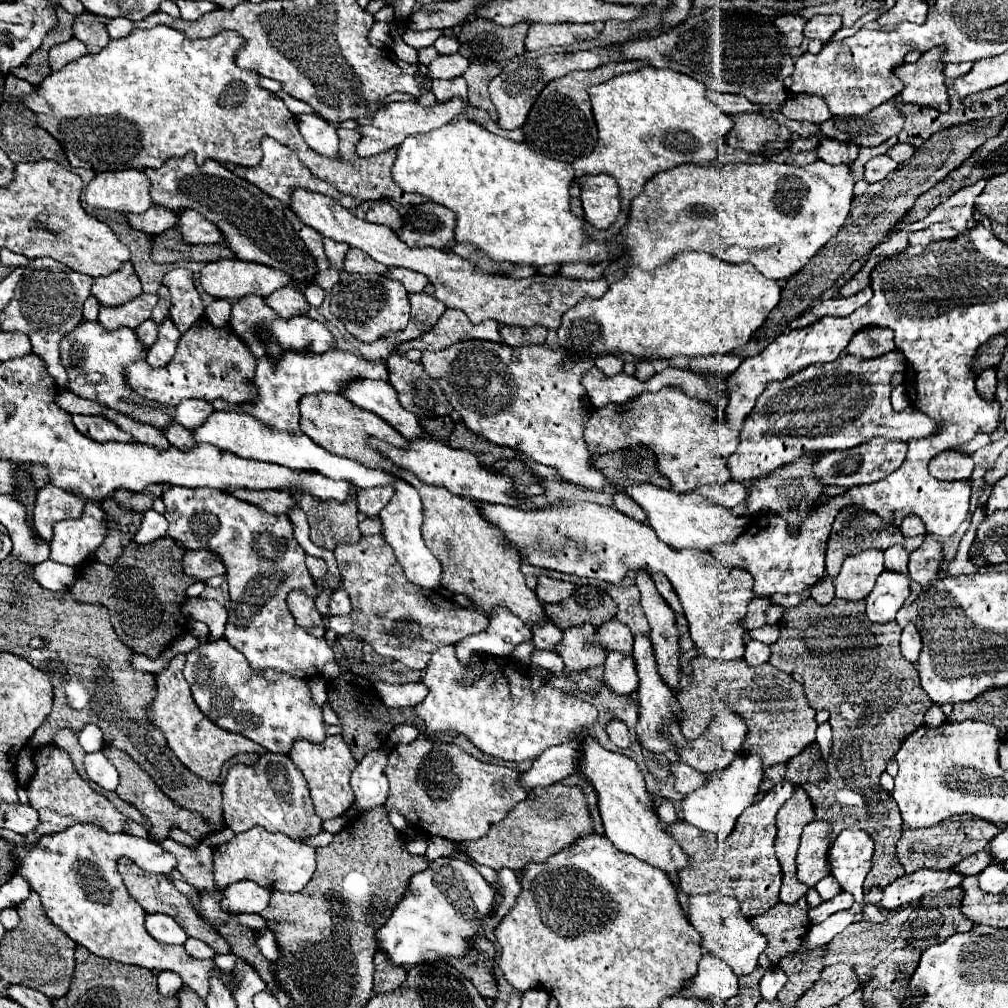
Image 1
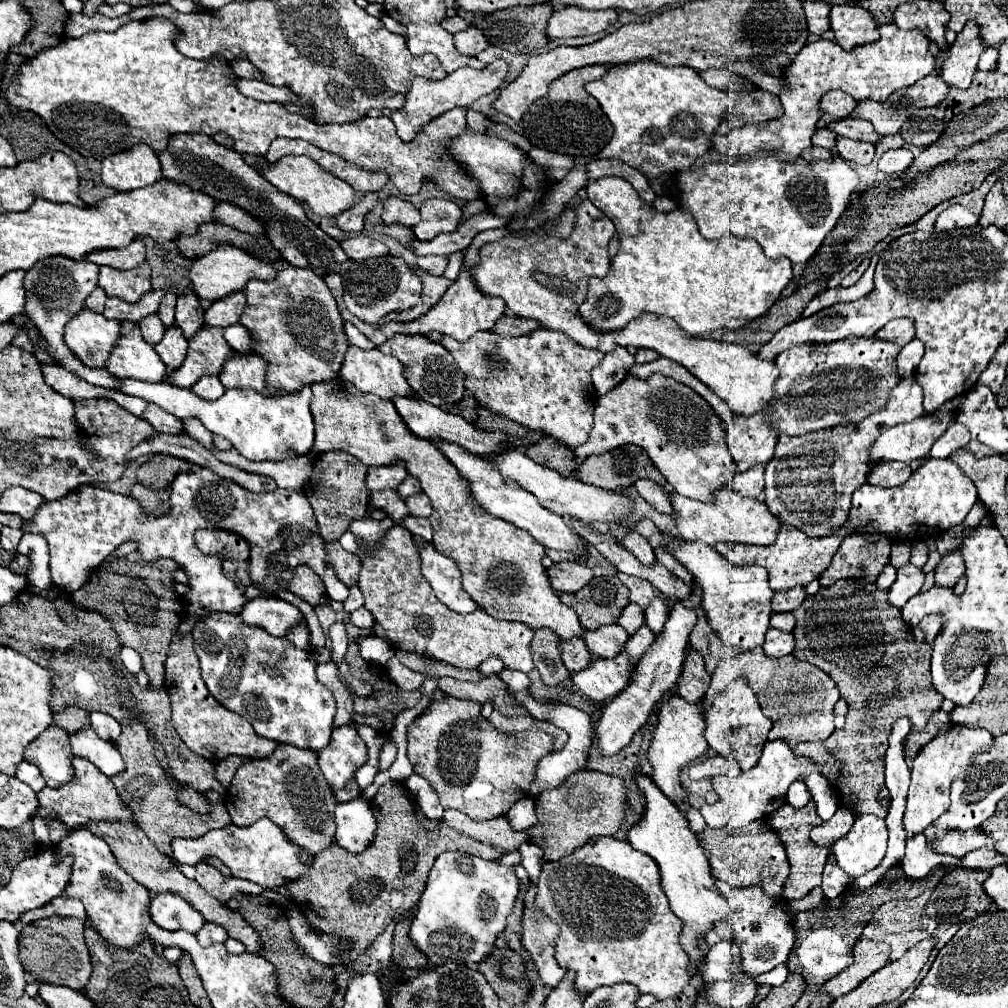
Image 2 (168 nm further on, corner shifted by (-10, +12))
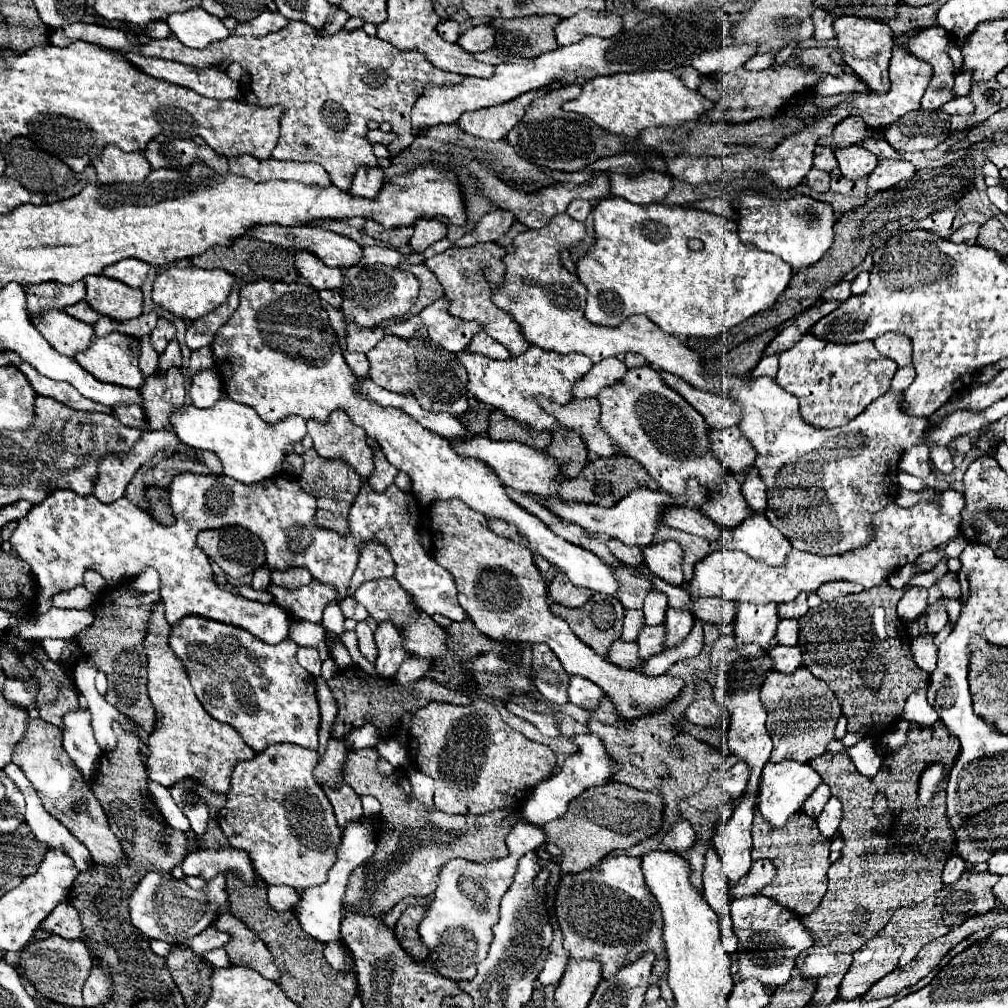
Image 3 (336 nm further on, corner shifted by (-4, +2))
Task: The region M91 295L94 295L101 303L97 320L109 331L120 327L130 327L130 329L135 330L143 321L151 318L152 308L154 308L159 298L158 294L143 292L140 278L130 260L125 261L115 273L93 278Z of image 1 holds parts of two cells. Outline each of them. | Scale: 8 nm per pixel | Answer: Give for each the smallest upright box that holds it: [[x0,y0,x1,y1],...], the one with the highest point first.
[[91,260,142,306],[97,292,158,331]]

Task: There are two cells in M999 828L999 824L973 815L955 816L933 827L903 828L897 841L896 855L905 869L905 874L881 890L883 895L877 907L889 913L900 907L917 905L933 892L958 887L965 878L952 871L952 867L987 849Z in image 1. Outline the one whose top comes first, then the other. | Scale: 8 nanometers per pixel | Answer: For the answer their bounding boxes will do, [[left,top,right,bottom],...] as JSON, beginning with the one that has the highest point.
[[896,815,999,873],[877,869,965,913]]

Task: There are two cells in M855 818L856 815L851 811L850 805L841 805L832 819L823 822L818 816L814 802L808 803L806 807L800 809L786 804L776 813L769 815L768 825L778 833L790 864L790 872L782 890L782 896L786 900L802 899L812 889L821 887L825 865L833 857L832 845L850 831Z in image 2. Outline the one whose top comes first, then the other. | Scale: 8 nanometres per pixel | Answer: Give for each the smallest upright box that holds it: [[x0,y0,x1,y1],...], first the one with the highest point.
[[767,802,831,900],[810,805,856,858]]

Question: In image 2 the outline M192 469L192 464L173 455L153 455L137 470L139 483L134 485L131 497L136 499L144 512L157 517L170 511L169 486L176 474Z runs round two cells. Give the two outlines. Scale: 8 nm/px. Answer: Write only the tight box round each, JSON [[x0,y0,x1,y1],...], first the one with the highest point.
[[137,455,192,490],[131,482,170,517]]

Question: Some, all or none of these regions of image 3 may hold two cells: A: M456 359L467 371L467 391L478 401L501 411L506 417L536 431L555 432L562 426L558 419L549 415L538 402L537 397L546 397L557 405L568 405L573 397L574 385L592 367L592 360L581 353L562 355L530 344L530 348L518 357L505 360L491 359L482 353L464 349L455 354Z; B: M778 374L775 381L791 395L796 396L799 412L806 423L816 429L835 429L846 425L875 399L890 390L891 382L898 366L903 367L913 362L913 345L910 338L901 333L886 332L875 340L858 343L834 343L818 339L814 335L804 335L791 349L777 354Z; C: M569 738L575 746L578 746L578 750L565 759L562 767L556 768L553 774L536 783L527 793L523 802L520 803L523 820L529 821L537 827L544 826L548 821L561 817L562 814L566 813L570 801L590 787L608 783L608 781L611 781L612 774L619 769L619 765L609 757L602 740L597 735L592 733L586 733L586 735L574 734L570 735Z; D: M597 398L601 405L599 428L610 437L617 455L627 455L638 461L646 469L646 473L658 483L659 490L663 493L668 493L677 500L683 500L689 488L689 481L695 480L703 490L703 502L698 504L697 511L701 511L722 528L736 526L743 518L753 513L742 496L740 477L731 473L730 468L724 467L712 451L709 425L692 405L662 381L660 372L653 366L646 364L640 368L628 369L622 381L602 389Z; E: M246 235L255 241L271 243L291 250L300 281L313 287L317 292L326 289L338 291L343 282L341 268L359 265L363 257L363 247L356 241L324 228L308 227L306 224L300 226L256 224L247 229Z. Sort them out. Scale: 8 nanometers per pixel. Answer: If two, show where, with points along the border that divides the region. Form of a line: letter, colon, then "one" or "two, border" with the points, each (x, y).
A: one
B: two, border (873, 340), (875, 348), (880, 353), (899, 365)
C: one
D: one
E: two, border (292, 251), (296, 248), (306, 248), (326, 264), (340, 268)

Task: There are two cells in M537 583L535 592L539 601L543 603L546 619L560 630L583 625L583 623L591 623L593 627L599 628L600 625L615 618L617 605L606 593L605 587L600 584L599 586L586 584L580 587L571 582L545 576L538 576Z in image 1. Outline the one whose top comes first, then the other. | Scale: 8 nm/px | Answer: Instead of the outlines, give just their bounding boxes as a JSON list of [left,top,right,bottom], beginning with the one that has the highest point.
[[536,576,575,604],[543,584,617,630]]

